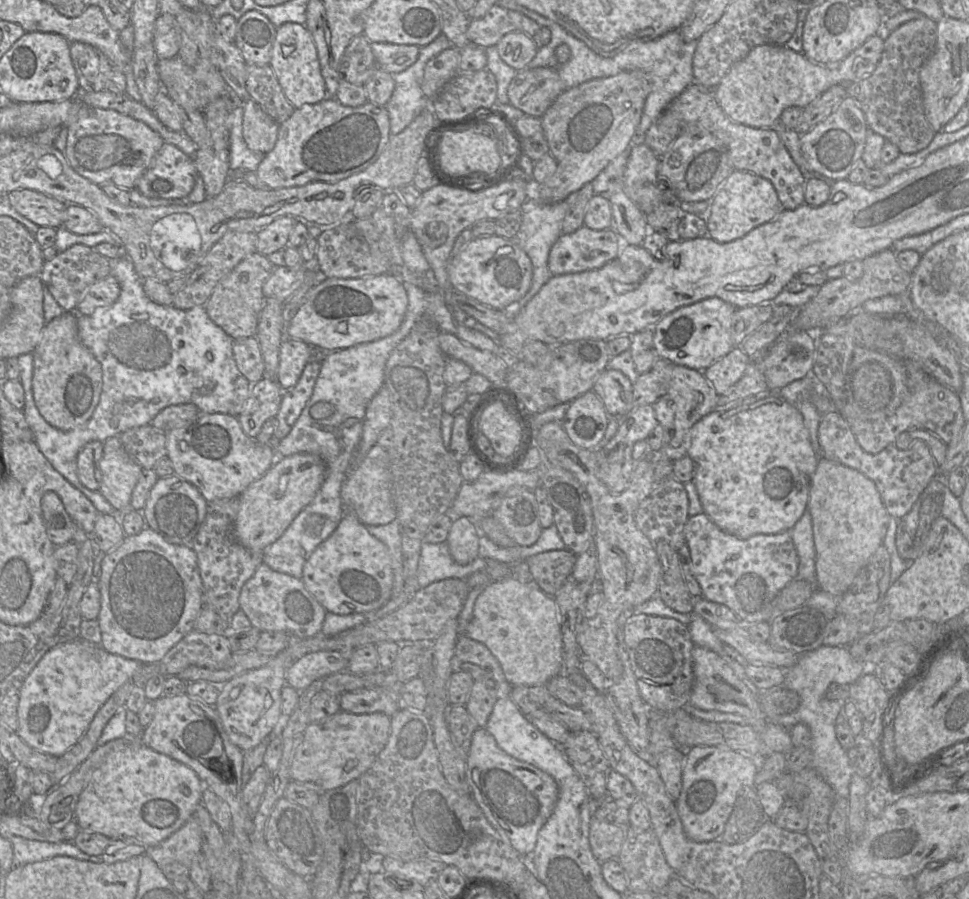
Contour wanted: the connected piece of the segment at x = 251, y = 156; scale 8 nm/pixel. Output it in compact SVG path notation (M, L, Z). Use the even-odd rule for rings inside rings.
M235 104L227 116L229 131L229 169L255 172L266 154L254 152L246 145L242 134L243 106Z

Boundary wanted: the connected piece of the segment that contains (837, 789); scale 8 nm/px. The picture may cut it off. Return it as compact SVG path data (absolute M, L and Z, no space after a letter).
M822 645L815 650L802 653L797 662L786 670L785 680L781 685L799 694L801 699L799 707L792 713L768 720L790 730L798 723L804 723L810 728L812 734L810 748L813 752L810 767L824 778L837 797L849 799L853 775L848 753L839 743L835 729L836 719L846 700L828 700L825 694L831 683L853 684L867 670L868 665L853 658L847 646Z

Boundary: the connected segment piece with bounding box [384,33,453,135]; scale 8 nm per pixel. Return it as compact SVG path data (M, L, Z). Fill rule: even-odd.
M442 33L428 45L420 47L418 59L413 65L400 73L391 74L395 88L384 106L389 114L391 135L402 132L424 109L431 108L431 100L422 91L424 69L430 59L451 47L453 44Z

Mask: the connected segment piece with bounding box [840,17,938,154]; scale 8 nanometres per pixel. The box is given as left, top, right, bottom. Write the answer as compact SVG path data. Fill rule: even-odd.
M927 17L911 20L889 33L885 38L880 62L870 75L849 84L840 84L845 85L847 95L852 97L861 107L868 127L885 138L886 141L895 144L903 154L912 154L923 150L936 134L924 114L919 73L935 50L937 36L937 22Z

